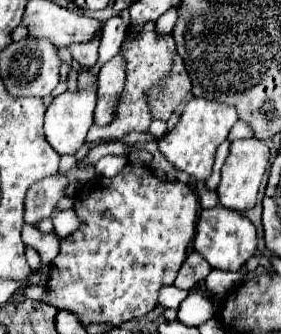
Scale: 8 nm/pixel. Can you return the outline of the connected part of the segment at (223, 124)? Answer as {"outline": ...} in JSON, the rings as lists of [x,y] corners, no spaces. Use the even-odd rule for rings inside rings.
{"outline":[[[191,98],[185,104],[185,110],[177,126],[163,138],[159,138],[159,150],[175,168],[187,172],[193,180],[207,180],[215,160],[215,150],[227,138],[235,122],[237,122],[237,112],[233,110],[233,106],[217,104],[205,98]]]}

